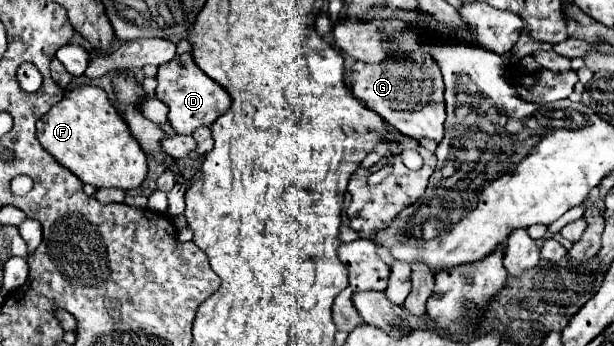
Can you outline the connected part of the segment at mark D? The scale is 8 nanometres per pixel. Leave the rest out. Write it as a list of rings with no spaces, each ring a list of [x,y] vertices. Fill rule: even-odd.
[[[185,52],[159,66],[155,98],[169,106],[169,124],[179,134],[191,134],[199,126],[211,126],[221,114],[229,110],[229,94],[193,62],[191,52]]]

